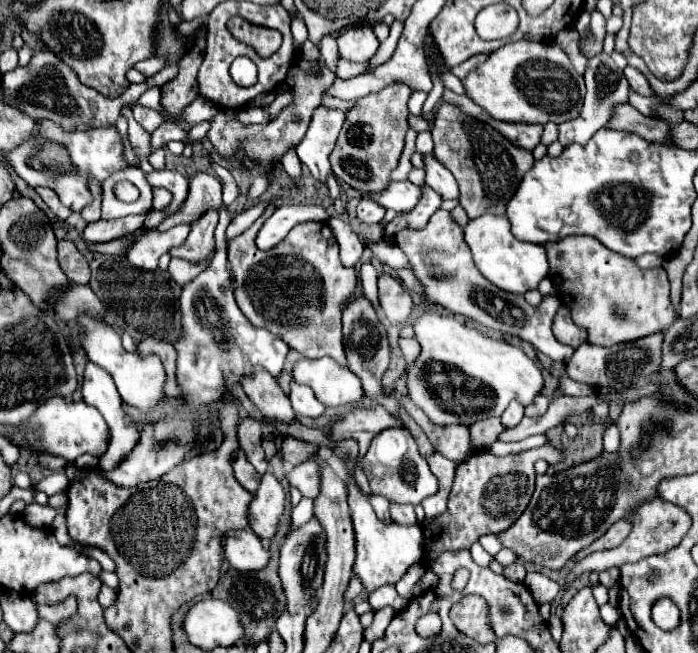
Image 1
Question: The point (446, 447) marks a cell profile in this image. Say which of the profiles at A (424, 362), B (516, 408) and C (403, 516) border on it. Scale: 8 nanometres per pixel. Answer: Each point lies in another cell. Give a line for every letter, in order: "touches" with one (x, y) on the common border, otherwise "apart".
A: touches (424, 411)
B: apart
C: apart

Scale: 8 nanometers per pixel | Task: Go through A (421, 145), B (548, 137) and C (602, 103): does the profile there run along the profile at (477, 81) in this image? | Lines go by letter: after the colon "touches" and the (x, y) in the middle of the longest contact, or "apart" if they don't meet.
A: apart
B: touches (552, 122)
C: touches (582, 103)

